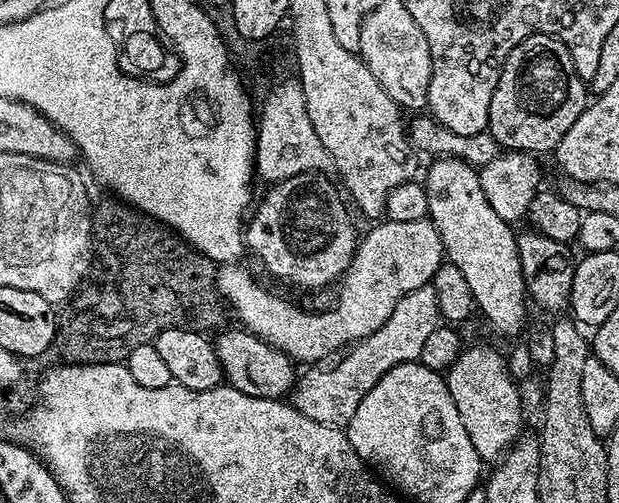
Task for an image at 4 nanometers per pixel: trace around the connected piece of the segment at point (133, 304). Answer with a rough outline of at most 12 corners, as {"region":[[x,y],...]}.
{"region":[[129,203],[92,211],[66,363],[228,316],[216,265]]}

